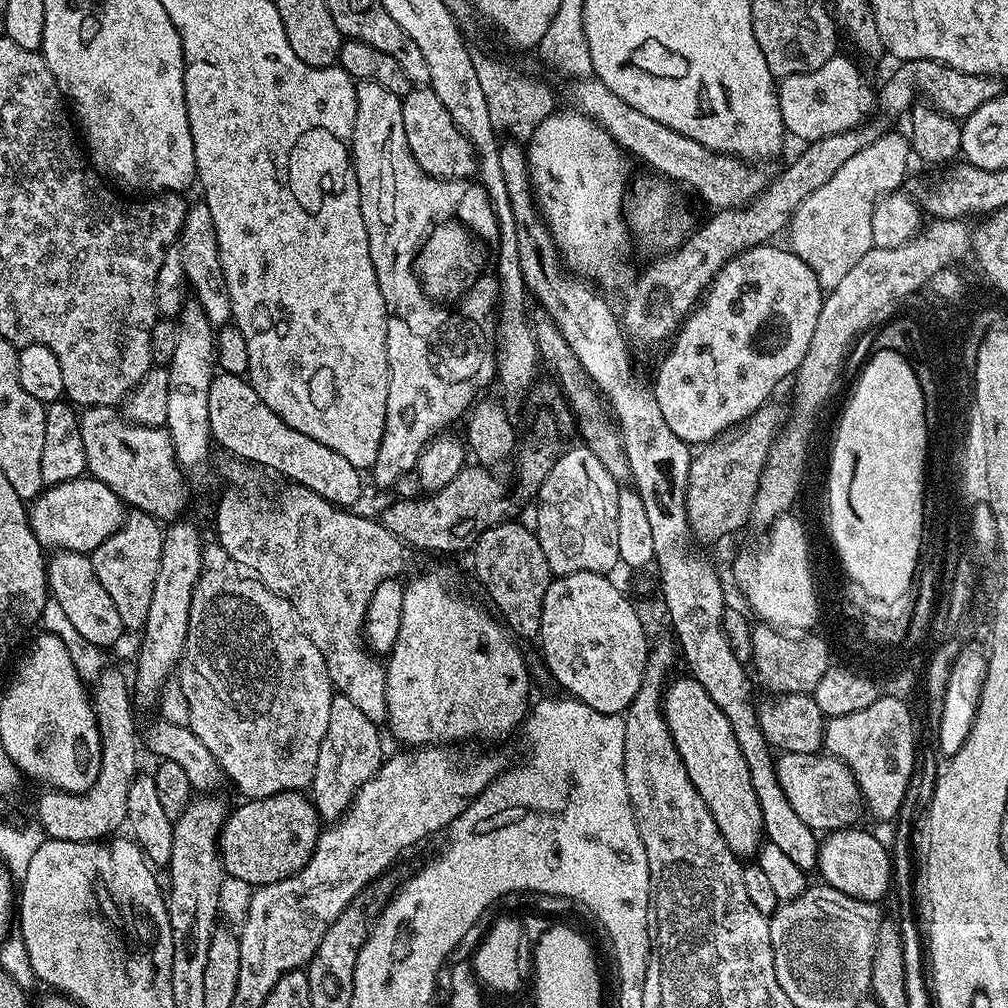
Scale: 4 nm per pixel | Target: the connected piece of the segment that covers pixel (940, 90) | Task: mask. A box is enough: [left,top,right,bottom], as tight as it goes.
[878,60,1005,121]

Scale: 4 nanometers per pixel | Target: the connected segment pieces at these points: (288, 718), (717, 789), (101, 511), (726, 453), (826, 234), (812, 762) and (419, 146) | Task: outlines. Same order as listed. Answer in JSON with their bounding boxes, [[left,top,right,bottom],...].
[[178,542,334,800],[662,674,764,858],[28,474,126,554],[686,403,786,545],[786,130,910,290],[776,752,862,830],[401,86,478,180]]

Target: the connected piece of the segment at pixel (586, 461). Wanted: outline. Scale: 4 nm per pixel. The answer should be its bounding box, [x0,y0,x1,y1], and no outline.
[534,446,621,577]

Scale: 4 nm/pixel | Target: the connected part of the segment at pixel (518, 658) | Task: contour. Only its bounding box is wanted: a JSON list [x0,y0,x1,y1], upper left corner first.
[386,568,530,746]

